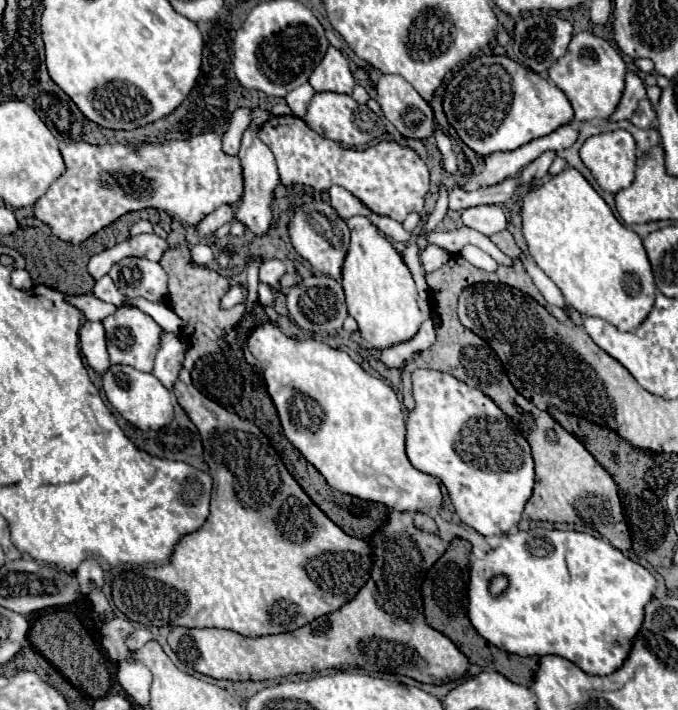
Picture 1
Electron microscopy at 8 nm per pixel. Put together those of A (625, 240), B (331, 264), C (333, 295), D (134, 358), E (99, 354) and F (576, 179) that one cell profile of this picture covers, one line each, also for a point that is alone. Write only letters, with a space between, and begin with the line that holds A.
A F
B
C
D
E

